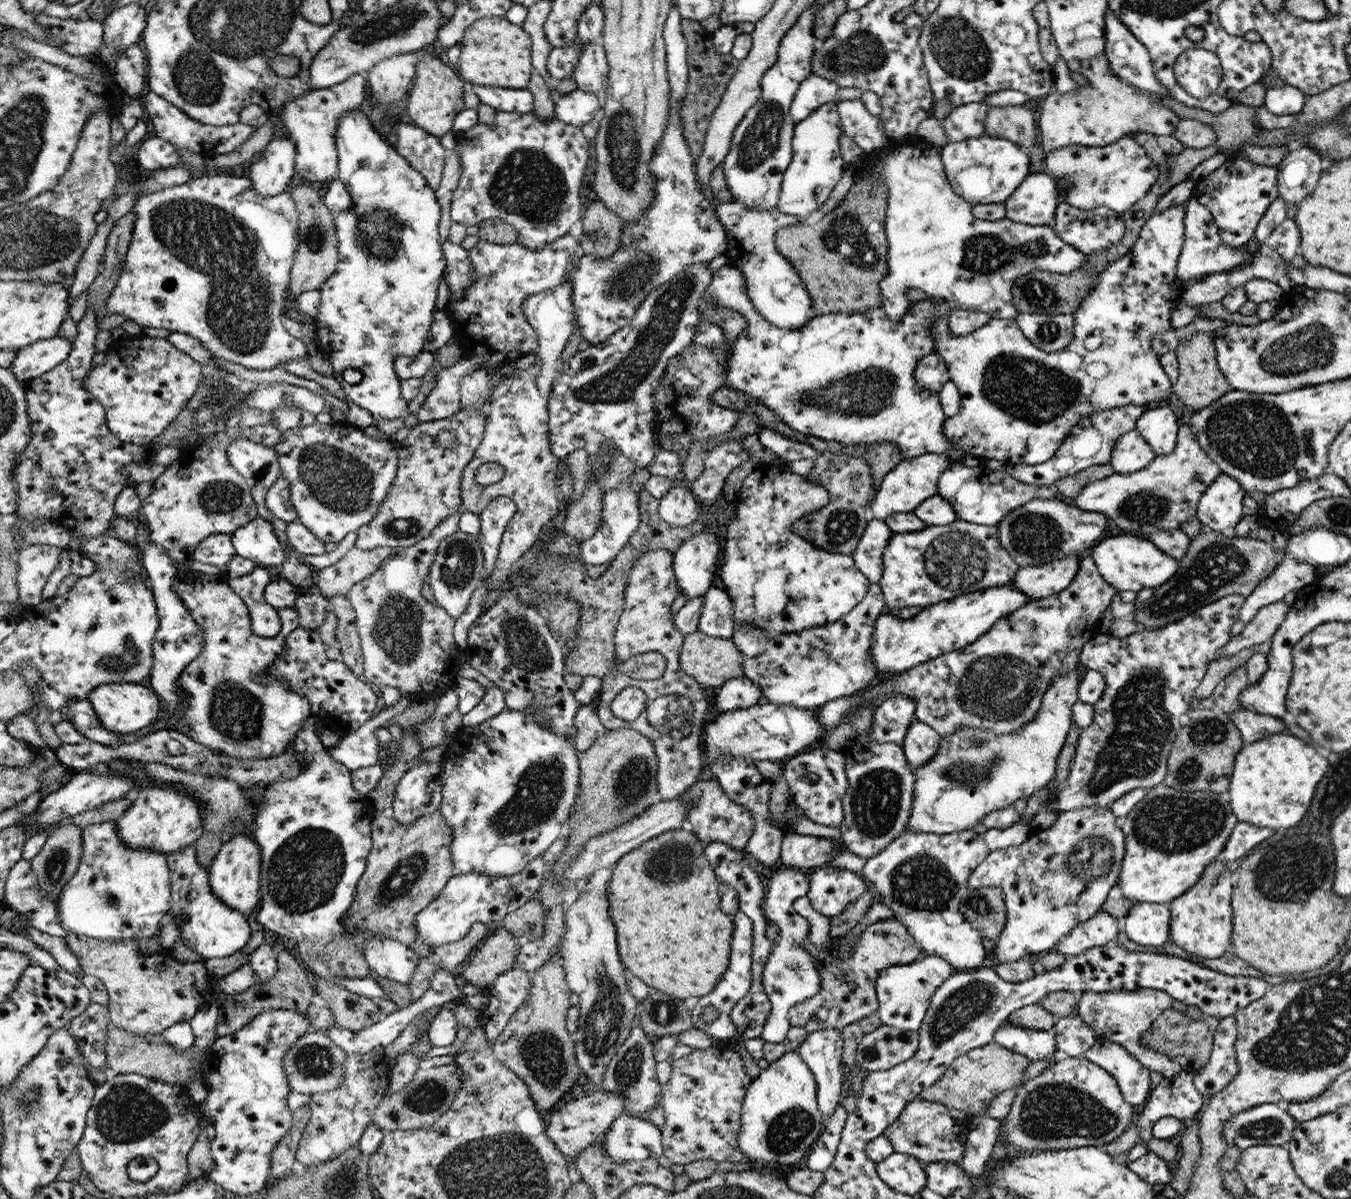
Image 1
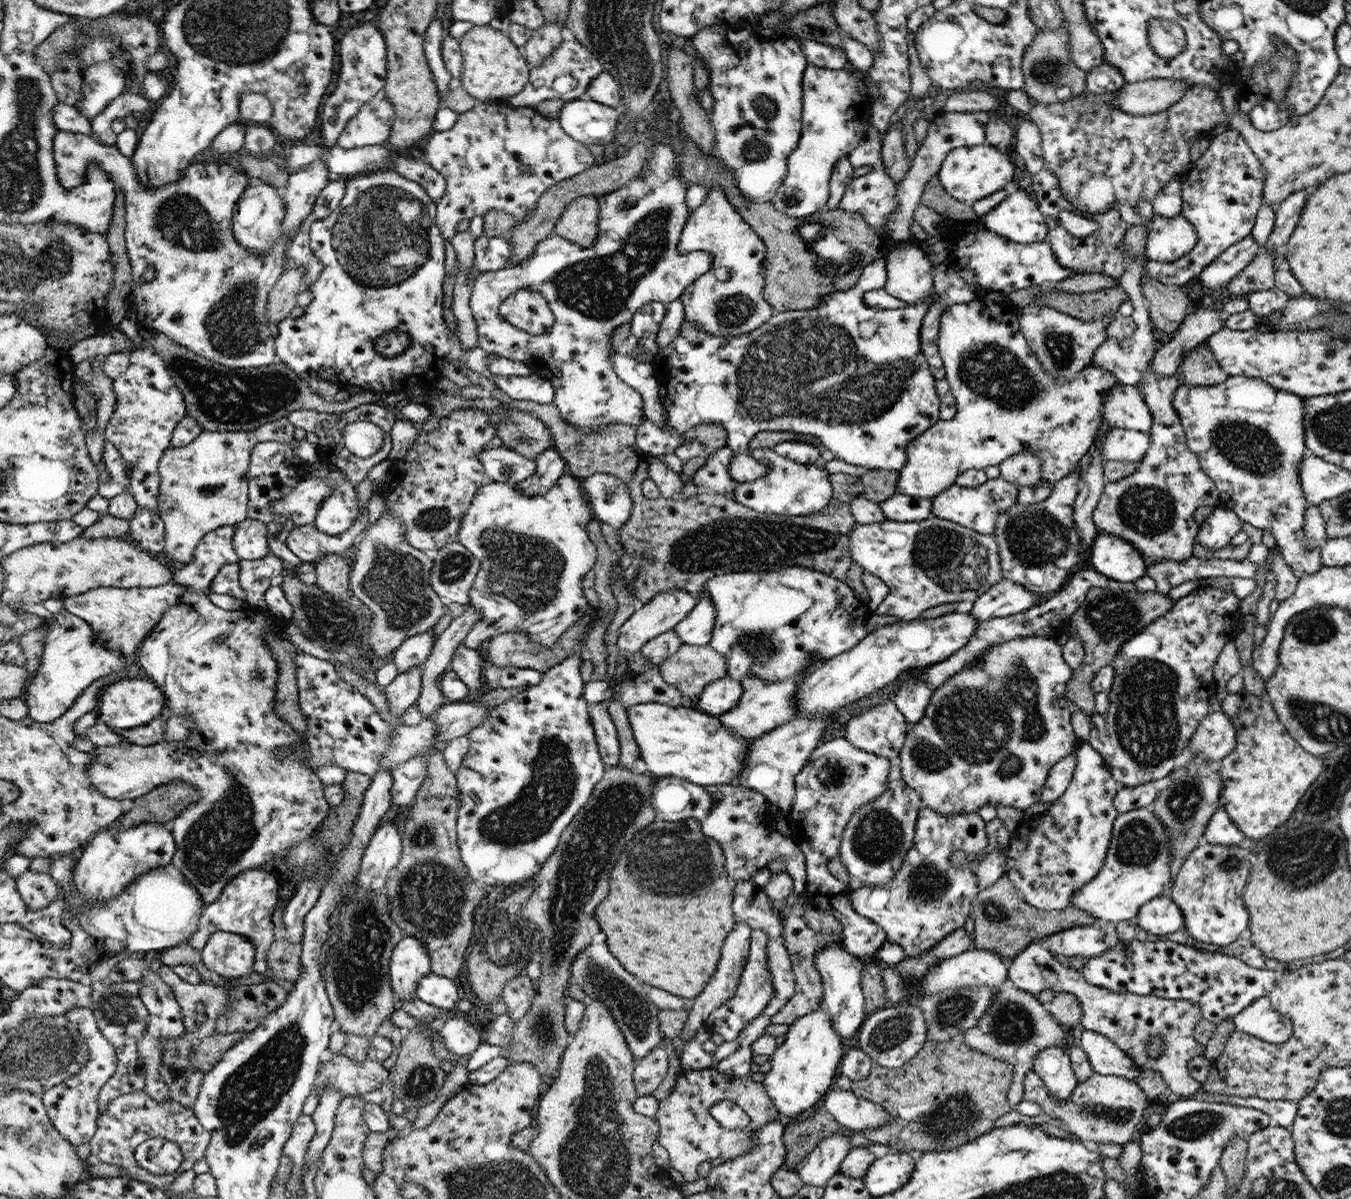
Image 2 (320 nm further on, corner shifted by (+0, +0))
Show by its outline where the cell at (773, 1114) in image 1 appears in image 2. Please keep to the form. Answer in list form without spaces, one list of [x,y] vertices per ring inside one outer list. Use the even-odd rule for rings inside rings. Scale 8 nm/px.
[[[822,1007],[789,1025],[786,1040],[771,1058],[771,1069],[764,1074],[766,1092],[777,1108],[778,1117],[796,1121],[812,1111],[812,1106],[828,1092],[834,1082],[840,1058],[844,1054],[842,1039],[834,1032],[829,1012]]]

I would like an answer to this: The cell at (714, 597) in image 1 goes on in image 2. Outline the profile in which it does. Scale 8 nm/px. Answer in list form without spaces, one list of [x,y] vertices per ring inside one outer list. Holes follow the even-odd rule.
[[[700,595],[696,606],[681,623],[673,629],[686,644],[706,646],[712,639],[716,626],[716,610],[710,598]]]

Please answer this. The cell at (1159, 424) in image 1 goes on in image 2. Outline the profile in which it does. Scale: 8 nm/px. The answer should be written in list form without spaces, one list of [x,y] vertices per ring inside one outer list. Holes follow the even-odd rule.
[[[1122,384],[1105,396],[1101,422],[1114,428],[1149,433],[1153,418],[1138,388]]]

